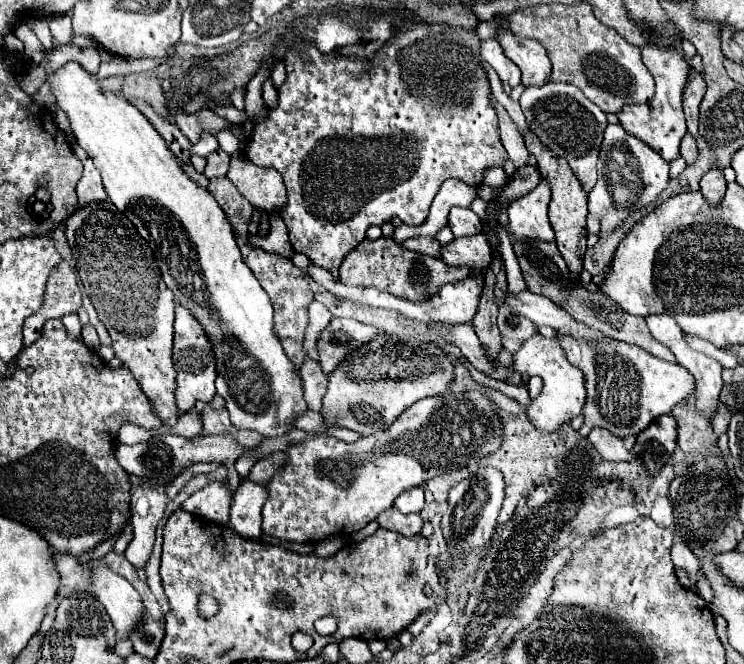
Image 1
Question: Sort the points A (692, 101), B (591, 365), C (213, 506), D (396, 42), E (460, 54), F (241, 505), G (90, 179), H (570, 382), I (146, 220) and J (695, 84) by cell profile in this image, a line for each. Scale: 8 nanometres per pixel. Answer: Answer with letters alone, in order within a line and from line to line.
A J
B
C
D E
F
G
H
I

